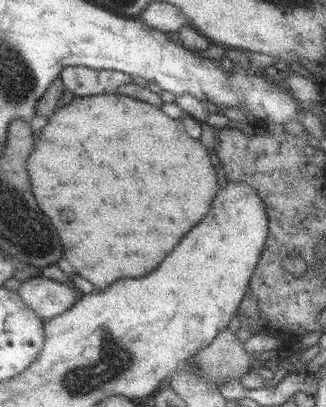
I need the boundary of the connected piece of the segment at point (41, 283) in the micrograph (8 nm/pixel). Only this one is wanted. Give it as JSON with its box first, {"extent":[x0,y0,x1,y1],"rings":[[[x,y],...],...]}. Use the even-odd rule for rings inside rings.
{"extent":[16,275,79,321],"rings":[[[42,275],[29,277],[20,283],[16,292],[25,306],[41,316],[43,321],[61,314],[79,298],[73,288]]]}

